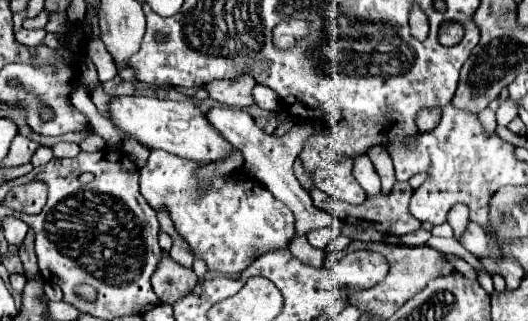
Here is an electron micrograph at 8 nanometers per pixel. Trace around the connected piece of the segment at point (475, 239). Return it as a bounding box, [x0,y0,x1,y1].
[458,221,502,259]

